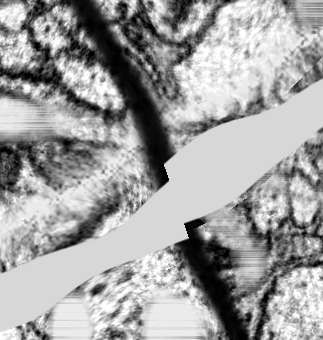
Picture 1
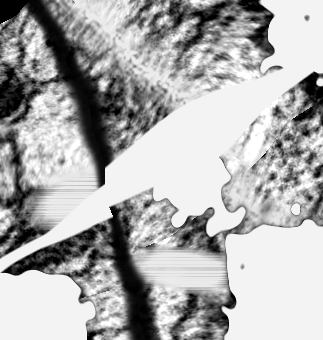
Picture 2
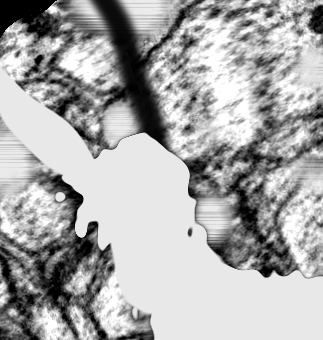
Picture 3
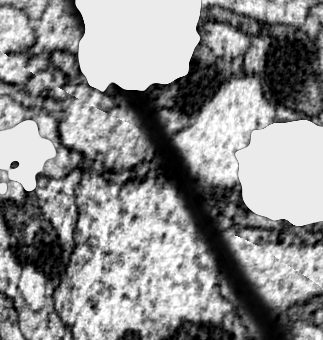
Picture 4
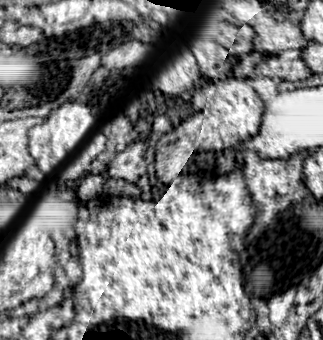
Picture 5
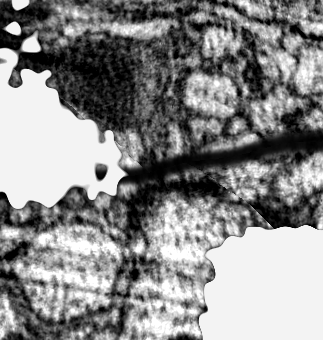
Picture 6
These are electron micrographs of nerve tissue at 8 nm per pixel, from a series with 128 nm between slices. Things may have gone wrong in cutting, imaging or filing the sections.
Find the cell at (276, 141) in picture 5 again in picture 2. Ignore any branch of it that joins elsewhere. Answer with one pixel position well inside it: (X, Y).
(166, 301)

